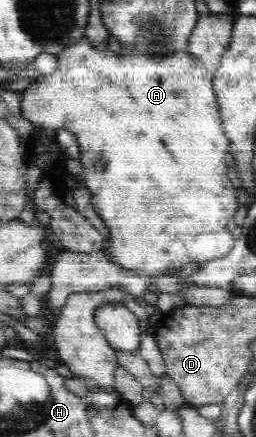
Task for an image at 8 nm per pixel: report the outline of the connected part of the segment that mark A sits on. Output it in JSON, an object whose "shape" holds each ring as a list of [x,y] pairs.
{"shape":[[[86,37],[78,43],[71,44],[72,47],[68,47],[64,53],[56,54],[58,65],[55,71],[46,77],[43,76],[38,84],[34,82],[23,91],[19,100],[19,109],[22,116],[34,126],[43,126],[53,130],[68,129],[76,136],[80,146],[80,164],[84,168],[82,179],[91,194],[91,202],[96,214],[110,229],[109,240],[103,249],[114,255],[115,259],[120,260],[124,269],[131,269],[138,275],[149,277],[164,276],[164,273],[174,271],[188,263],[198,263],[203,266],[209,261],[228,255],[232,251],[235,241],[230,233],[231,226],[240,207],[237,205],[235,185],[229,176],[230,167],[227,165],[227,159],[230,156],[229,139],[225,137],[224,130],[221,129],[210,71],[190,52],[172,53],[166,57],[147,57],[143,53],[133,53],[126,49],[123,49],[121,53],[114,53],[108,48],[100,51],[90,45]]]}

